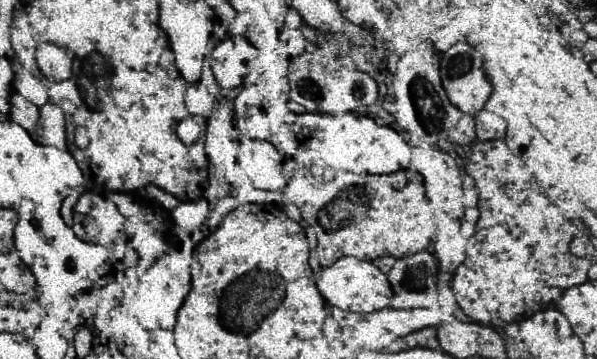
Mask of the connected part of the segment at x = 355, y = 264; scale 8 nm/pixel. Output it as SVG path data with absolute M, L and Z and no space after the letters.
M341 256L331 266L321 268L315 282L317 282L321 296L331 306L341 308L345 312L367 314L367 312L381 310L381 308L389 306L387 278L371 262L365 262L365 260L359 260L359 258L353 258L353 256Z

